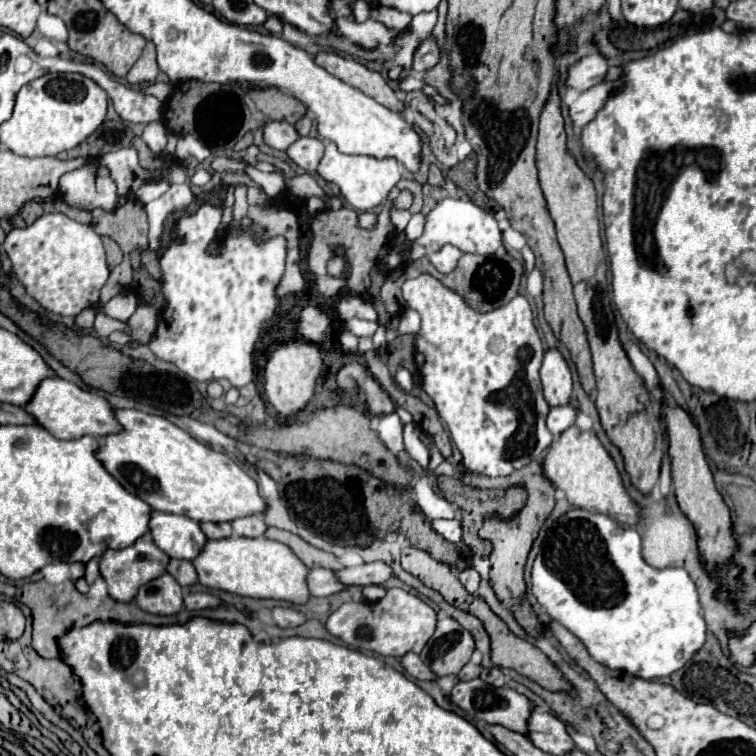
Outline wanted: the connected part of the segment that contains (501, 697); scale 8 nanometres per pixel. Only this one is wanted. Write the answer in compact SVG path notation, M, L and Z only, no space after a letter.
M480 678L470 680L470 682L458 682L450 692L450 702L454 706L462 708L472 718L482 718L488 724L500 724L500 726L504 726L508 730L526 734L526 720L530 716L532 704L524 694L518 694L516 690L512 690L508 686L494 688L494 686L486 684L486 682L482 682Z

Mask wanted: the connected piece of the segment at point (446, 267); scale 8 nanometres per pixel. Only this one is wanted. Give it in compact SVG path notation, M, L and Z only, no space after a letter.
M446 244L446 246L442 246L438 252L434 252L434 254L430 256L430 262L432 262L440 272L448 274L448 272L452 272L452 270L456 268L456 262L458 262L460 256L462 256L462 252L460 252L458 248Z

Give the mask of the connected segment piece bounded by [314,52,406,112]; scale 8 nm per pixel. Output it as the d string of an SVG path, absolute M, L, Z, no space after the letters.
M320 52L314 56L314 62L320 68L324 68L326 72L330 72L332 76L336 76L338 80L358 88L360 92L374 98L382 106L390 108L392 112L404 112L406 110L406 104L404 104L404 100L398 98L396 90L392 90L390 84L378 72L368 70L364 64L354 62L350 58L342 58L334 52Z

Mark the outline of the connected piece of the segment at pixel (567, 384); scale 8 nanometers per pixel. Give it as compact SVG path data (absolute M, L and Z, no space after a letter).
M546 350L544 362L542 362L542 390L544 400L550 408L562 406L570 402L572 396L572 374L558 350Z

